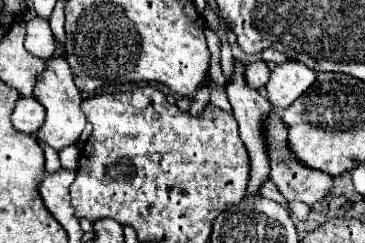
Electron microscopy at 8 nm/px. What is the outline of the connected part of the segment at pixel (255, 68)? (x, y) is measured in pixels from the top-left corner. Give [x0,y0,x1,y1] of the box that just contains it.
[244,61,270,89]

